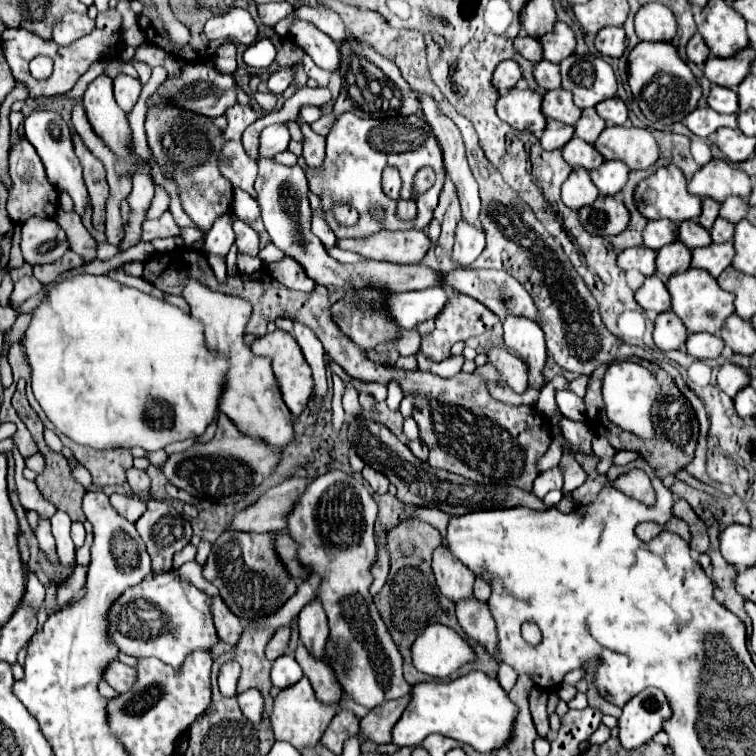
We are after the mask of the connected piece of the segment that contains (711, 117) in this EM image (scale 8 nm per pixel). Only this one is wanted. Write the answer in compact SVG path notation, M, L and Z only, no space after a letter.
M696 108L694 112L690 112L686 118L684 118L684 124L688 126L690 132L694 132L696 136L702 136L702 138L708 138L712 136L718 128L722 126L728 126L728 128L738 128L736 124L736 114L720 114L712 108Z

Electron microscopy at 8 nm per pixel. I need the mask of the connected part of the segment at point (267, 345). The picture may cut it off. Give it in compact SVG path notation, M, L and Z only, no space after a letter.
M276 330L272 334L266 334L252 344L252 352L256 352L258 356L268 356L272 360L272 370L274 370L276 380L280 384L282 398L284 398L288 410L292 412L292 416L300 416L312 396L312 372L308 368L308 362L304 360L300 346L292 338L292 334L288 334L284 330Z

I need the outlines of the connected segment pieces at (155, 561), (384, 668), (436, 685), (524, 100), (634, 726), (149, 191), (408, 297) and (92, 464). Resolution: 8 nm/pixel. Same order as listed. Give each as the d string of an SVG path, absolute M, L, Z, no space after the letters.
M148 502L146 512L136 522L136 530L148 548L154 574L172 570L172 556L192 538L188 524L182 522L180 514L170 514L166 502Z
M330 470L328 474L314 478L288 516L288 534L300 544L300 562L324 578L318 598L328 614L330 638L336 646L352 654L352 668L340 678L342 690L348 698L368 708L380 706L390 698L406 696L412 690L412 684L402 676L402 656L388 636L368 592L372 584L370 568L376 560L374 520L376 502L370 492L340 470Z
M468 672L451 682L420 682L412 690L412 700L392 730L392 744L418 746L428 734L440 732L472 746L482 754L496 752L508 744L512 724L516 722L516 704L510 702L496 678L484 672Z
M512 88L496 102L496 114L502 122L510 124L516 130L542 132L546 128L546 116L540 110L542 94L526 88Z
M644 688L622 708L622 716L618 720L622 746L638 748L650 742L662 730L668 716L672 716L672 710L664 692L658 688Z
M138 172L134 178L134 188L130 192L130 196L126 198L130 204L130 216L128 216L128 224L126 224L126 236L122 240L122 244L118 246L118 252L128 250L130 246L140 242L140 234L142 234L142 222L146 218L146 212L150 208L152 196L154 196L154 182L148 174Z
M428 288L428 290L414 290L414 292L402 292L388 298L386 306L390 316L406 330L416 328L420 322L436 318L444 304L448 302L448 294L444 288Z
M58 432L58 436L62 444L74 452L74 458L90 470L94 486L122 484L126 480L126 468L132 466L130 450L94 450L68 440L62 432Z

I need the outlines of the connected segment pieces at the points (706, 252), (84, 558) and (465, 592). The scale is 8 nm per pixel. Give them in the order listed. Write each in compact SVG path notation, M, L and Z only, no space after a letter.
M730 242L696 248L696 250L692 250L692 268L708 270L708 272L712 272L714 278L718 278L732 264L734 254L736 254L736 250Z
M88 534L84 546L76 550L76 562L78 562L80 566L88 566L88 562L90 562L90 544L92 544L92 536Z
M438 546L432 556L432 570L436 576L436 584L444 596L458 602L462 598L472 596L474 574L470 568L460 564L444 546Z

